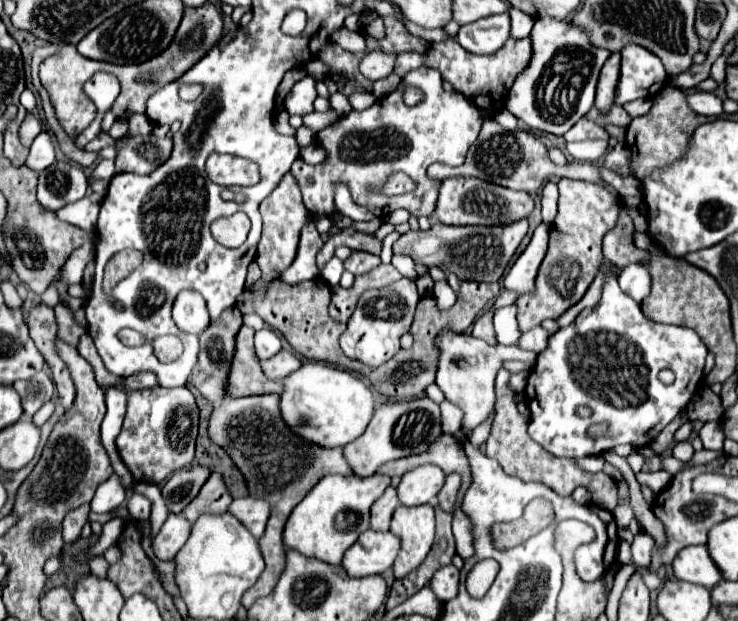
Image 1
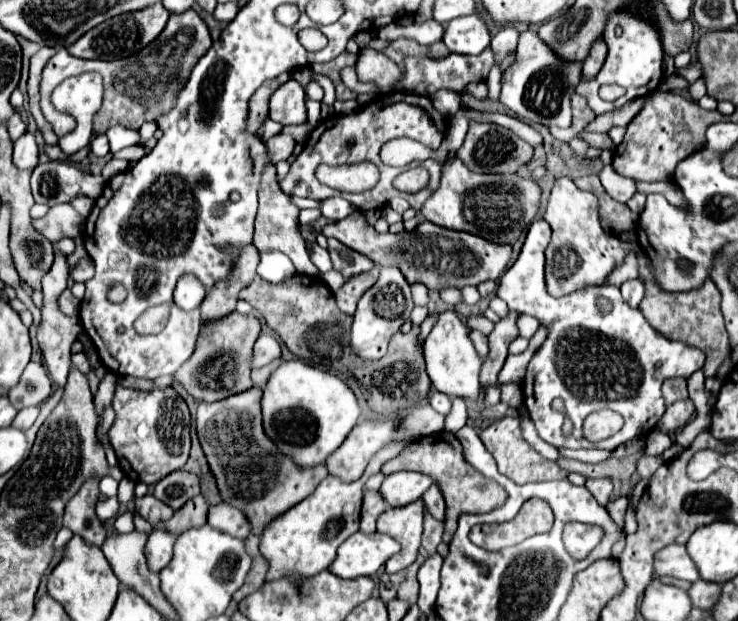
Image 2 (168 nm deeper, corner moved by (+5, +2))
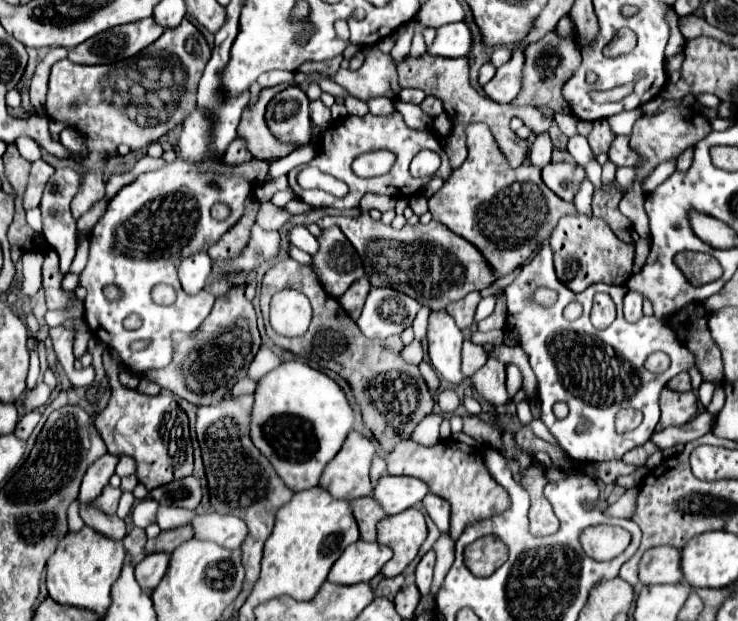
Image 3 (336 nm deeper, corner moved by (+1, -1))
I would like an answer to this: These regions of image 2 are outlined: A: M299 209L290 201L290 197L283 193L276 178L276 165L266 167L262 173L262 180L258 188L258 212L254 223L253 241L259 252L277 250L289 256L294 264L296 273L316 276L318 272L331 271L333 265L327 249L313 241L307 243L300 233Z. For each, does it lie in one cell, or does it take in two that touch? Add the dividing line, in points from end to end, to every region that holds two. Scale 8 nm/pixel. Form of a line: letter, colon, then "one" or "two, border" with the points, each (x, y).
A: two, border (307, 243), (308, 256), (318, 271)

